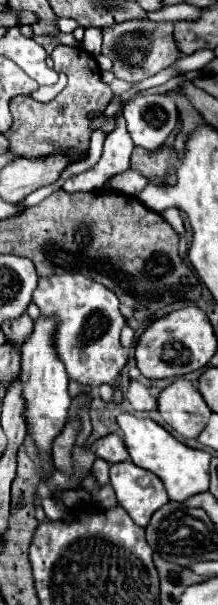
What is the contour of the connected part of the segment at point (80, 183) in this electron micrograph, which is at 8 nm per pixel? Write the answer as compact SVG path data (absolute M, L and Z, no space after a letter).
M123 116L117 118L117 128L111 132L105 140L103 154L99 162L81 174L71 176L65 184L63 190L67 192L85 192L85 190L99 190L111 176L125 172L131 166L131 152L133 152L133 142L131 136L125 128Z

